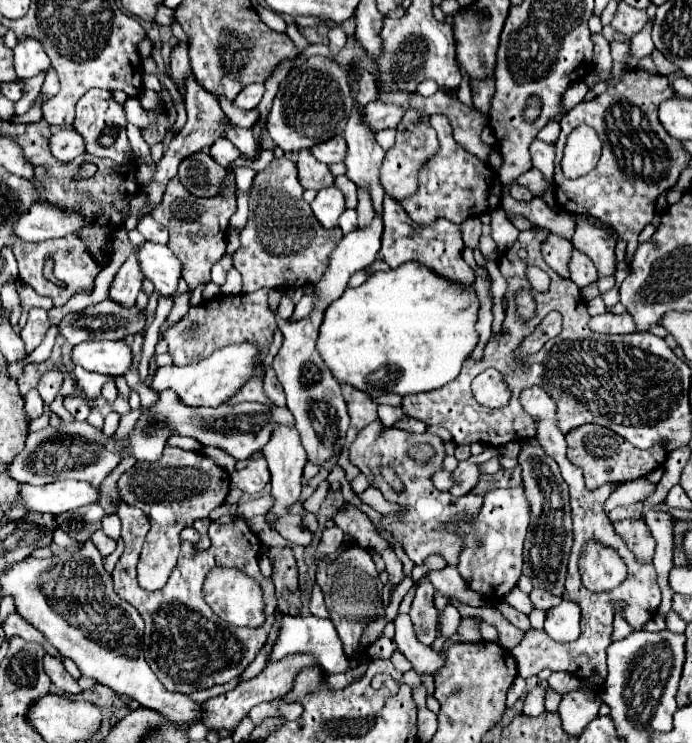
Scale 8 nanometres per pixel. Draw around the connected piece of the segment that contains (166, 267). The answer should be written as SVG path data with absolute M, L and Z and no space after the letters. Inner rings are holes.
M144 241L142 245L138 245L136 257L144 273L144 279L152 281L156 291L160 291L162 295L176 295L180 263L166 245Z

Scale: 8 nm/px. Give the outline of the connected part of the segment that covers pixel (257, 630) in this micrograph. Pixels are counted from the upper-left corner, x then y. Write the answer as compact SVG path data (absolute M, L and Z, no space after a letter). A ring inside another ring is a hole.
M122 505L118 509L118 517L122 521L122 539L126 549L118 559L112 575L114 575L114 589L122 599L132 603L146 621L144 643L146 643L146 663L152 667L160 683L168 691L190 695L200 689L214 687L218 683L228 683L232 677L244 673L244 669L254 661L258 651L264 647L270 627L274 625L274 611L276 611L276 597L272 581L264 579L258 569L258 553L260 553L260 539L250 531L248 523L240 517L224 517L224 521L212 521L208 527L210 547L206 551L196 551L192 543L182 541L180 557L168 585L158 591L144 591L136 581L136 563L140 557L140 549L144 543L146 533L150 531L148 517L130 505ZM228 561L234 561L232 567L246 571L248 577L264 583L264 615L266 621L260 627L236 627L226 623L216 613L212 613L210 605L204 601L202 583L210 569L214 567L228 567Z

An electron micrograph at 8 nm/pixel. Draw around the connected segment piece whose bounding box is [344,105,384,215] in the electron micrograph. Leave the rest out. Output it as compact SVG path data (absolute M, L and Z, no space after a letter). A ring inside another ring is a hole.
M354 105L352 117L346 125L344 139L348 143L346 153L346 177L356 183L358 189L364 189L374 205L376 215L382 215L382 199L384 199L384 187L380 183L380 167L384 159L384 151L376 143L374 135L362 127L362 107Z

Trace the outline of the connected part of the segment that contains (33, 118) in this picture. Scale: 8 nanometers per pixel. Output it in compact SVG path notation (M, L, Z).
M33 107L28 113L23 115L15 115L12 121L15 123L36 123L42 119L41 108Z

